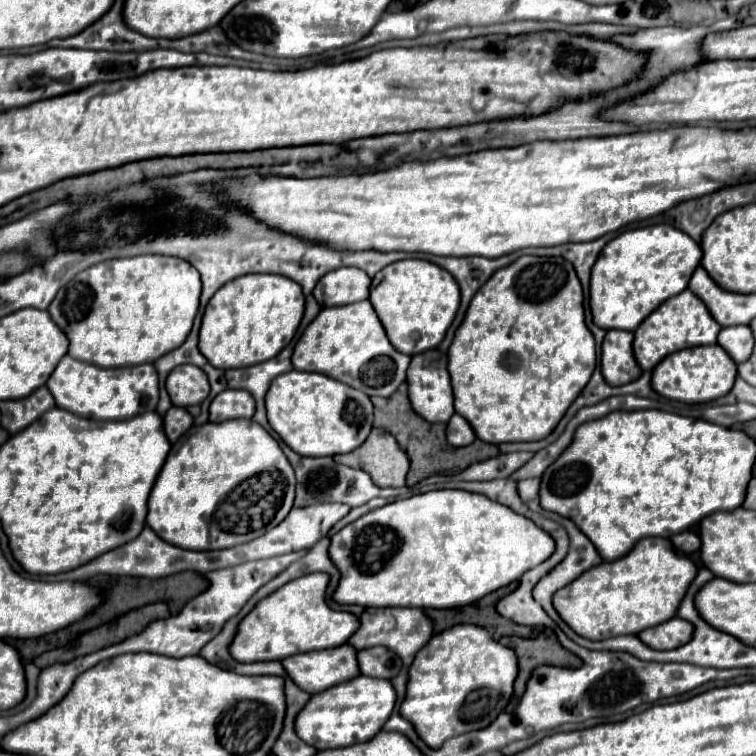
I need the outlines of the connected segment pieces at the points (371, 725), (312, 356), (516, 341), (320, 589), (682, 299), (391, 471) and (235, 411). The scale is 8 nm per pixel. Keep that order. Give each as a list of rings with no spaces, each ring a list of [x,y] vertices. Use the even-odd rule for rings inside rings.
[[[358,675],[356,679],[312,695],[302,713],[298,713],[296,717],[296,733],[298,737],[302,737],[302,741],[320,751],[364,743],[382,731],[384,723],[394,711],[394,705],[396,691],[390,681]]]
[[[366,299],[344,307],[322,307],[318,317],[298,339],[292,363],[298,371],[316,371],[328,375],[364,391],[370,397],[390,397],[400,387],[400,383],[406,381],[410,357],[398,353],[390,345],[374,307]]]
[[[522,255],[512,265],[498,269],[498,273],[482,285],[478,295],[474,295],[448,349],[448,371],[454,389],[454,409],[472,425],[480,441],[494,445],[540,441],[556,429],[596,367],[596,343],[584,323],[582,303],[582,285],[572,263],[564,257]],[[508,353],[520,359],[520,367],[514,371],[502,365]]]
[[[308,573],[298,581],[286,583],[282,589],[262,599],[238,625],[238,633],[230,645],[236,661],[282,661],[296,653],[330,649],[348,643],[358,629],[358,617],[348,611],[334,611],[326,603],[326,589],[330,577],[326,573]]]
[[[682,291],[678,297],[670,297],[670,301],[664,301],[642,325],[634,331],[634,355],[638,365],[644,371],[652,371],[666,355],[686,349],[686,347],[696,347],[696,345],[710,345],[716,343],[716,337],[720,333],[720,325],[714,321],[706,305],[692,293],[692,291]]]
[[[372,429],[368,439],[356,451],[336,455],[334,461],[364,469],[378,487],[404,487],[410,469],[408,455],[384,429]]]
[[[226,389],[218,393],[210,405],[210,421],[222,423],[228,419],[250,419],[254,415],[254,397],[244,389]]]

